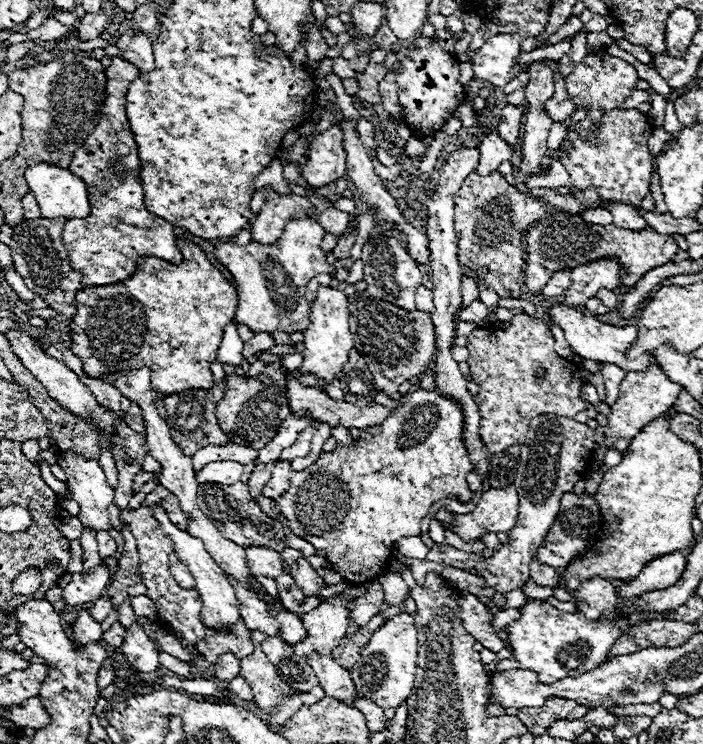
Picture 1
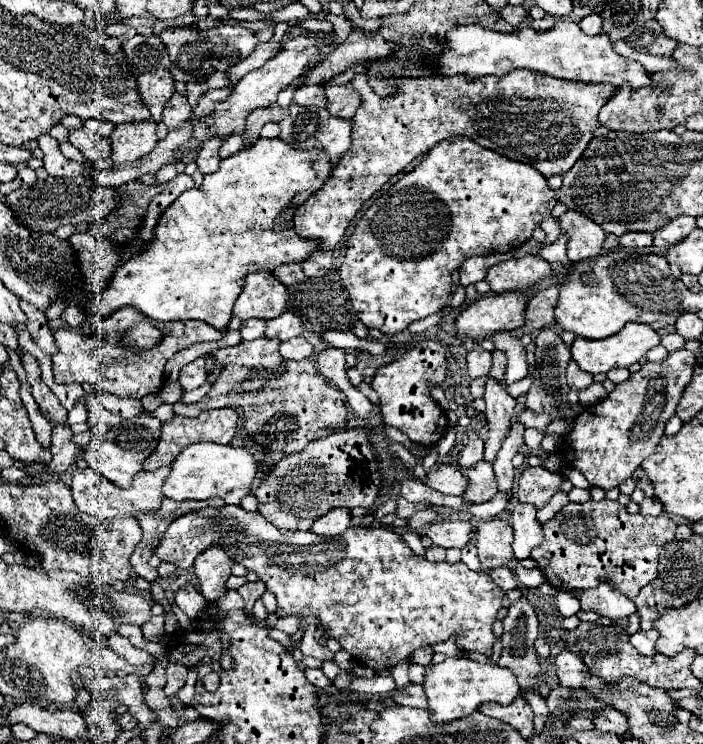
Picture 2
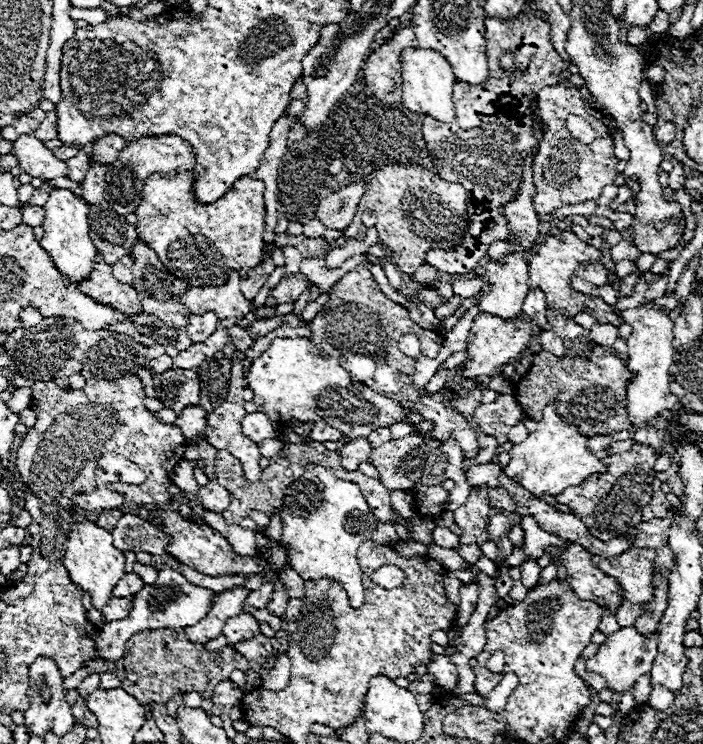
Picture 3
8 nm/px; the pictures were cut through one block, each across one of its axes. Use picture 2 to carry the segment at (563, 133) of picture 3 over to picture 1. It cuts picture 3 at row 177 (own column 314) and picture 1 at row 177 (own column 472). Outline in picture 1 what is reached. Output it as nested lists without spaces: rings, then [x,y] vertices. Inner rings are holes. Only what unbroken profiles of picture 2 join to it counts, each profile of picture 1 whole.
[[[612,110],[604,114],[602,128],[596,134],[600,146],[588,146],[584,140],[592,130],[582,130],[580,138],[572,142],[572,152],[560,156],[560,162],[566,166],[572,182],[580,190],[596,188],[598,196],[612,202],[632,202],[642,204],[644,196],[650,194],[650,174],[652,174],[652,156],[648,150],[648,138],[652,136],[652,126],[646,116],[638,110]]]

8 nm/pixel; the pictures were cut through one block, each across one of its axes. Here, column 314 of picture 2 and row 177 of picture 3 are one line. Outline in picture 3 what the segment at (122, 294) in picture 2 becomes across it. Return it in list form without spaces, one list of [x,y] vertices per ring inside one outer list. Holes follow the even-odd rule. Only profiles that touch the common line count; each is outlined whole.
[[[166,172],[164,176],[150,176],[142,188],[142,202],[134,212],[138,216],[136,232],[140,242],[150,246],[160,262],[178,280],[188,286],[220,286],[228,280],[228,270],[244,276],[248,268],[254,268],[262,260],[262,234],[264,234],[264,182],[244,176],[216,202],[196,204],[192,198],[192,174],[190,172]]]

